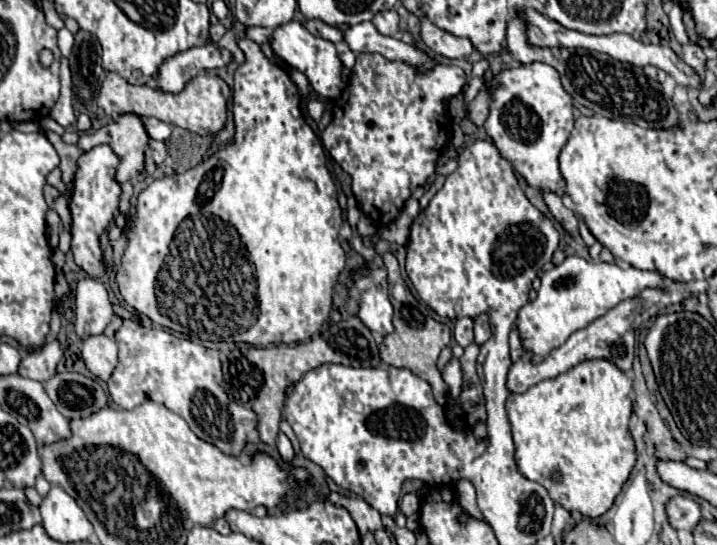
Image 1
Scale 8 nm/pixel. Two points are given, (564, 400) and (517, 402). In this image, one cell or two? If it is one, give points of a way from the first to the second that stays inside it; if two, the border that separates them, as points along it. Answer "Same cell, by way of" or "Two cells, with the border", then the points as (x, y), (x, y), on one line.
Same cell, by way of (555, 402)

